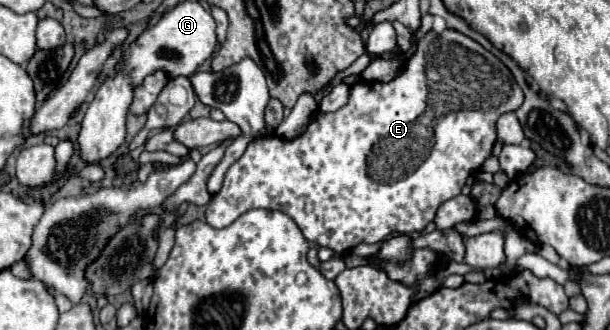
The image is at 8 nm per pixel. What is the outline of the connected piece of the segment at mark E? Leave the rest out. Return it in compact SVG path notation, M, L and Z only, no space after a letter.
M446 28L440 34L430 30L424 38L418 40L416 52L404 64L402 72L394 80L382 82L382 84L380 82L356 82L350 88L346 106L342 106L340 110L330 112L330 114L316 114L314 120L310 122L310 126L306 128L306 132L302 136L294 138L294 140L284 140L284 138L278 138L278 136L266 136L266 138L254 140L248 146L248 150L244 152L244 156L228 168L224 184L222 184L222 190L216 196L212 196L212 200L208 204L206 222L210 226L214 226L214 228L224 228L224 226L230 226L244 212L254 210L254 208L280 210L280 212L288 214L298 224L298 228L302 230L306 240L316 242L318 246L332 248L336 254L342 254L344 250L354 248L360 242L378 244L386 236L390 236L392 232L404 232L404 234L420 232L426 224L430 224L434 220L438 206L442 202L446 202L448 198L458 196L460 188L466 182L466 178L470 174L474 174L476 170L480 170L482 162L492 154L492 146L496 142L496 120L498 120L498 116L502 116L504 112L516 110L522 102L524 102L524 94L522 94L520 86L516 84L516 80L510 74L510 70L494 54L490 54L486 48L482 48L478 42L474 42L472 38L464 36L458 30Z

